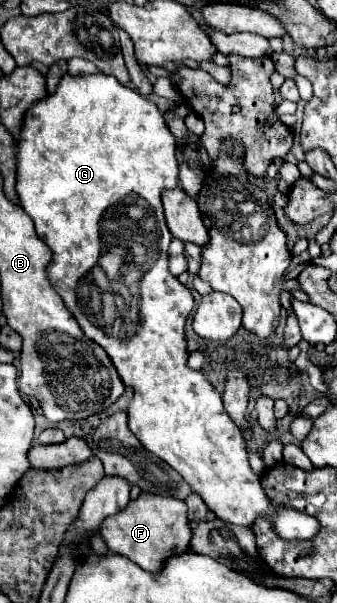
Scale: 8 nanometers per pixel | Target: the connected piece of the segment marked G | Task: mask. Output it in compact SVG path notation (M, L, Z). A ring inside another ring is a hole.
M64 75L56 93L32 105L32 109L26 113L24 129L18 141L16 179L16 191L22 209L32 217L38 237L54 253L54 259L48 267L48 277L54 289L74 313L82 331L112 357L112 363L116 363L124 385L134 389L134 399L128 407L130 431L150 453L176 469L184 481L192 485L192 491L198 493L218 515L218 519L252 527L256 517L262 517L272 523L274 533L284 541L314 539L320 531L320 521L308 513L300 513L290 505L276 505L270 501L262 487L260 475L250 467L240 427L222 407L222 395L210 385L202 371L192 371L186 365L188 351L184 325L194 307L194 297L190 289L168 271L168 245L172 241L172 233L166 227L160 201L164 189L176 189L180 183L176 137L170 133L156 103L142 97L138 91L120 85L114 75ZM112 231L120 231L120 245L130 257L134 257L136 271L140 269L140 283L124 283L114 291L98 289L98 283L90 279L92 269L106 249L104 239L116 239L112 237Z

